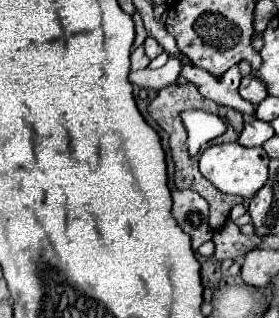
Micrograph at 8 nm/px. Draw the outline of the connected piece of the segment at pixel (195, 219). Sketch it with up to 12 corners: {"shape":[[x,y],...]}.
{"shape":[[172,190],[172,214],[198,250],[212,240],[208,202]]}

